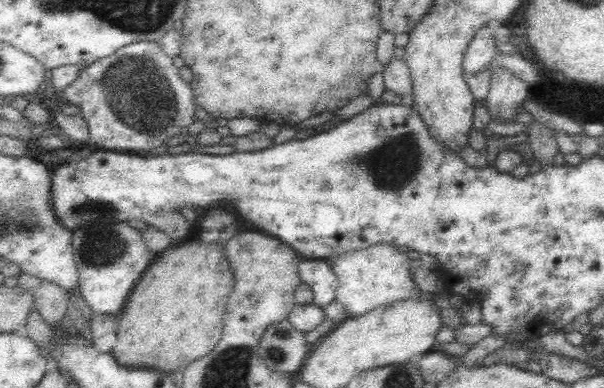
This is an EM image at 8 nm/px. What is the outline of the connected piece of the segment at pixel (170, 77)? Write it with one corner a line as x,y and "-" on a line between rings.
142,41
126,46
81,68
79,75
60,94
69,104
79,106
79,114
87,122
90,144
119,152
150,151
172,137
187,134
188,127
197,121
195,111
199,105
194,102
191,81
182,79
173,59
163,53
158,42

